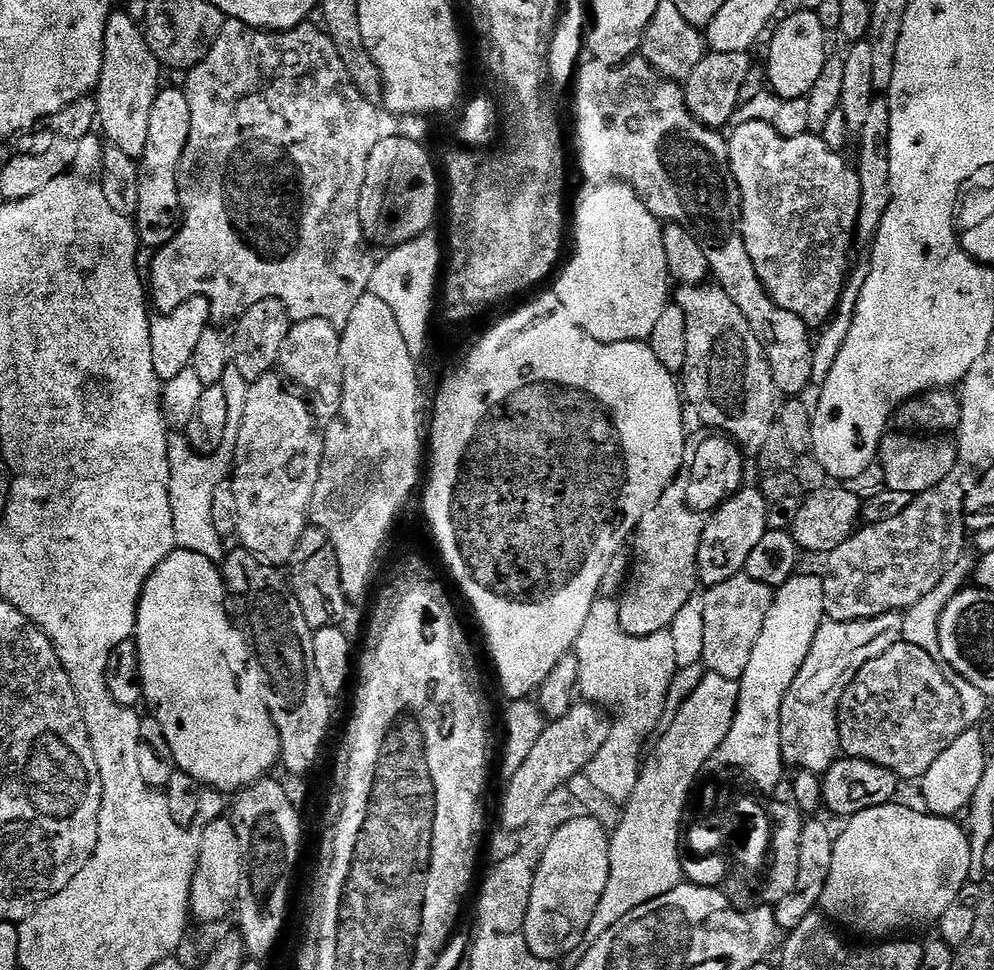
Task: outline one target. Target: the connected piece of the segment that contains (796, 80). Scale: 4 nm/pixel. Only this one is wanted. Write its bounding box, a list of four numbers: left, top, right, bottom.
[766,11,830,100]

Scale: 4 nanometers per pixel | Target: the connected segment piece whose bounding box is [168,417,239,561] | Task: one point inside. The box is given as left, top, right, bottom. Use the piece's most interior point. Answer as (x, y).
(194, 476)

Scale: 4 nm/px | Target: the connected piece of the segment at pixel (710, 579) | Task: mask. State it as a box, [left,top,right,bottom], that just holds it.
[698,487,770,586]

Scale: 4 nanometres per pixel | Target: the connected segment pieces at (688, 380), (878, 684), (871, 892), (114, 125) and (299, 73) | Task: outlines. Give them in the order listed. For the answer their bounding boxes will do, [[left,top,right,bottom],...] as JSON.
[[674,282,778,450],[840,642,966,781],[819,802,974,938],[94,10,162,158],[150,19,382,326]]

